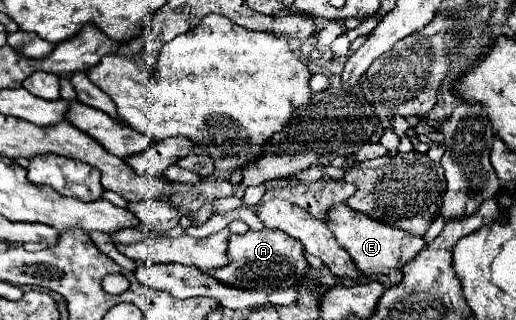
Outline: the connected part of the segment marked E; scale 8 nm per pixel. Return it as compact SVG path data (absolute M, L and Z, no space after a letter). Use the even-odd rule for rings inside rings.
M345 203L333 205L333 209L329 209L329 213L325 215L325 225L331 233L335 233L337 243L351 255L357 269L367 279L381 281L381 285L385 287L399 285L403 277L401 267L409 263L413 257L417 257L417 253L425 247L423 237L399 231L399 229L391 229L389 225L383 225L359 211L349 209Z

